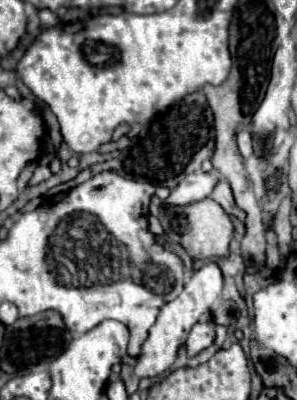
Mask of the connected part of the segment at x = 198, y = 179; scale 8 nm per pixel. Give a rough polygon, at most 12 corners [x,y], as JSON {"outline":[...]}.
{"outline":[[196,171],[186,175],[162,201],[162,213],[172,205],[206,199],[218,177]]}

